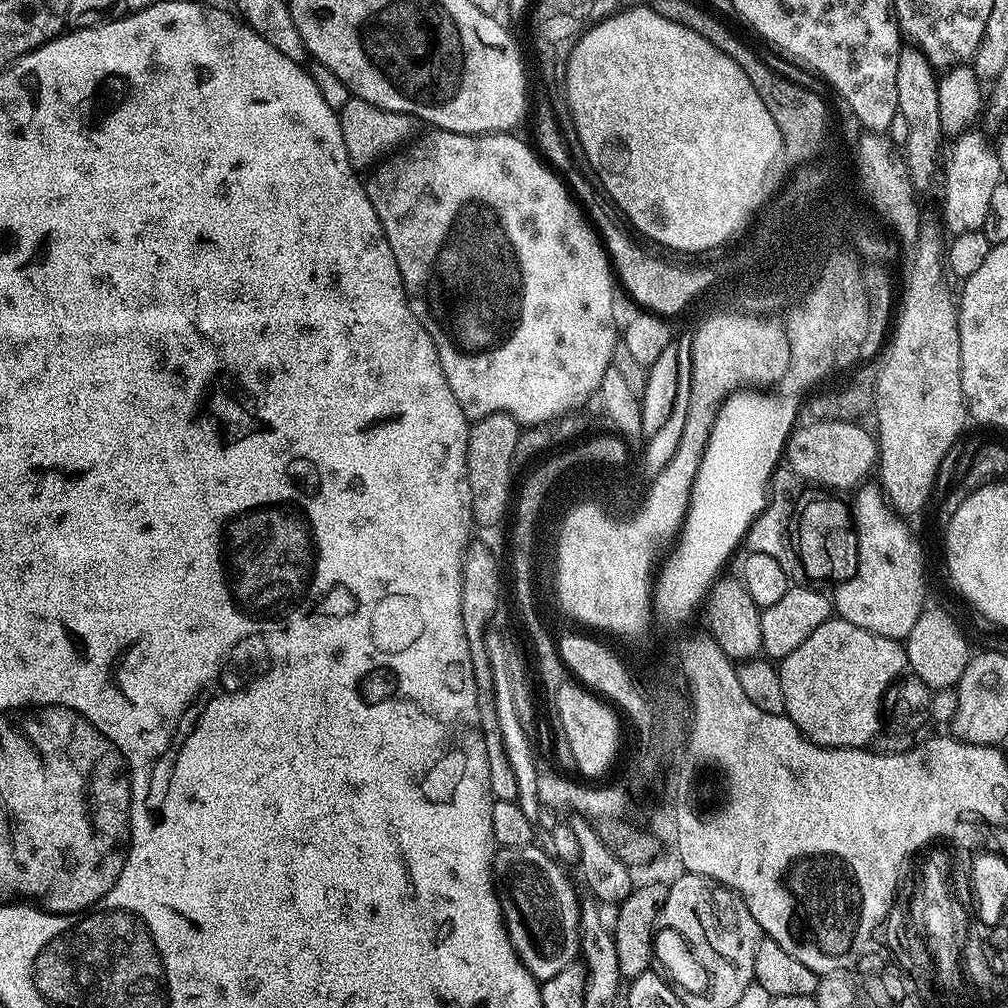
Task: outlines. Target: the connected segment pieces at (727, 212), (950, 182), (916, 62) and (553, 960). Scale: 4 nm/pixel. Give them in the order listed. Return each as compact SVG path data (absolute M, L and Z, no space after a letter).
M633 6L616 12L604 20L592 25L587 32L580 35L574 50L568 59L564 75L564 91L566 108L572 111L571 127L580 131L576 140L584 140L584 148L588 148L587 167L596 171L595 179L600 179L599 187L609 192L615 200L620 200L624 208L628 208L628 216L648 232L648 236L656 236L656 240L664 240L664 244L676 244L676 248L704 248L704 244L716 244L716 240L724 240L730 235L732 228L740 224L740 220L748 217L748 208L756 204L756 196L761 196L770 175L770 169L776 163L778 154L778 133L774 118L770 118L770 110L766 110L766 102L758 98L758 90L754 90L754 82L746 78L742 66L734 62L718 46L714 46L702 34L694 34L686 26L678 26L678 22L670 22L670 18L662 18L651 6Z
M969 130L955 141L955 148L952 152L952 158L948 164L948 174L943 175L944 180L944 220L943 225L949 228L949 233L958 232L979 232L986 222L986 213L990 207L990 198L992 197L994 186L1002 182L1000 175L1000 158L995 147L988 145L988 140L983 136L983 131Z
M901 47L898 54L898 111L906 118L909 126L909 137L902 147L902 159L909 168L914 188L923 190L938 180L936 167L940 164L940 143L945 143L946 137L942 130L942 118L938 118L940 82L937 69L933 68L919 47L909 47Z
M529 846L526 848L501 848L497 847L496 857L492 859L492 878L496 885L496 891L500 898L500 910L504 917L504 924L508 927L508 937L514 946L514 950L518 954L518 958L526 966L528 973L532 975L538 982L543 982L554 978L554 974L558 974L558 970L562 970L562 966L573 963L577 959L580 952L580 914L582 900L576 897L576 888L568 881L568 876L564 872L565 869L549 853L544 852L539 846Z

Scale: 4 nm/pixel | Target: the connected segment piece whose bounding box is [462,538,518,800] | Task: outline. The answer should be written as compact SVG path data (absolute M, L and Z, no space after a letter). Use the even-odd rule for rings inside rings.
M476 538L469 539L462 558L462 630L470 646L470 662L474 666L474 682L478 694L480 729L484 732L486 758L490 762L490 790L497 800L516 800L518 778L506 756L502 730L498 728L498 710L494 704L494 674L490 666L490 654L486 650L486 638L492 619L500 608L500 564L496 556Z

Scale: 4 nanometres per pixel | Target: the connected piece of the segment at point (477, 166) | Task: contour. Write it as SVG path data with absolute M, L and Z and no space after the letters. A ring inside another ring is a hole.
M428 130L411 144L379 161L367 173L366 187L370 206L374 206L378 222L382 222L386 242L390 242L390 250L394 252L394 262L398 262L410 310L414 318L422 322L426 334L430 334L438 350L438 362L442 362L442 374L446 374L446 382L450 382L450 390L454 390L454 398L458 398L458 406L462 406L469 421L475 422L490 414L505 412L522 426L541 424L583 409L583 404L599 393L602 378L606 370L612 367L614 346L618 341L616 292L612 289L614 268L601 237L574 199L569 185L537 155L528 140L519 140L516 134L507 132L467 136L457 132Z

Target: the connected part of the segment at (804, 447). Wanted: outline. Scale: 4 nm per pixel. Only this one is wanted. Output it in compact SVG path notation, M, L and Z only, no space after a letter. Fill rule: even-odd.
M816 422L815 427L811 427L808 423L801 423L788 436L787 467L801 481L824 490L855 489L865 479L863 476L878 464L878 440L869 429L868 432L863 423L856 428L843 424L818 425Z

